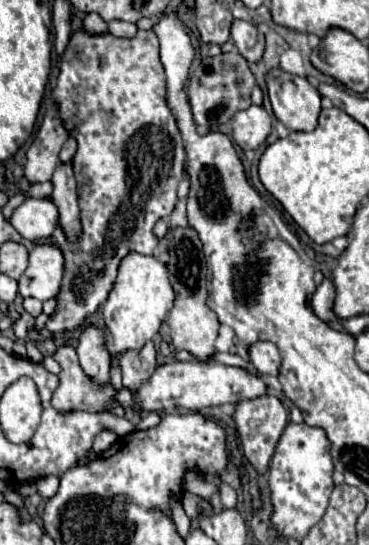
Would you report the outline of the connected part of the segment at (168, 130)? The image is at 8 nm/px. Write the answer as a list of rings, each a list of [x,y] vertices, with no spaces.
[[[79,30],[71,36],[71,44],[61,58],[59,70],[59,80],[51,96],[59,106],[63,124],[79,144],[73,162],[83,230],[75,240],[71,240],[65,236],[63,226],[57,226],[49,238],[35,240],[35,244],[57,246],[65,256],[63,286],[57,296],[57,308],[45,324],[51,334],[81,328],[83,322],[95,314],[101,304],[105,304],[117,280],[121,260],[127,254],[139,252],[153,256],[159,246],[153,228],[157,220],[169,216],[175,208],[177,186],[185,174],[187,158],[177,120],[167,106],[165,70],[159,60],[159,40],[153,32],[139,30],[135,38],[115,38],[111,34],[89,36]]]

